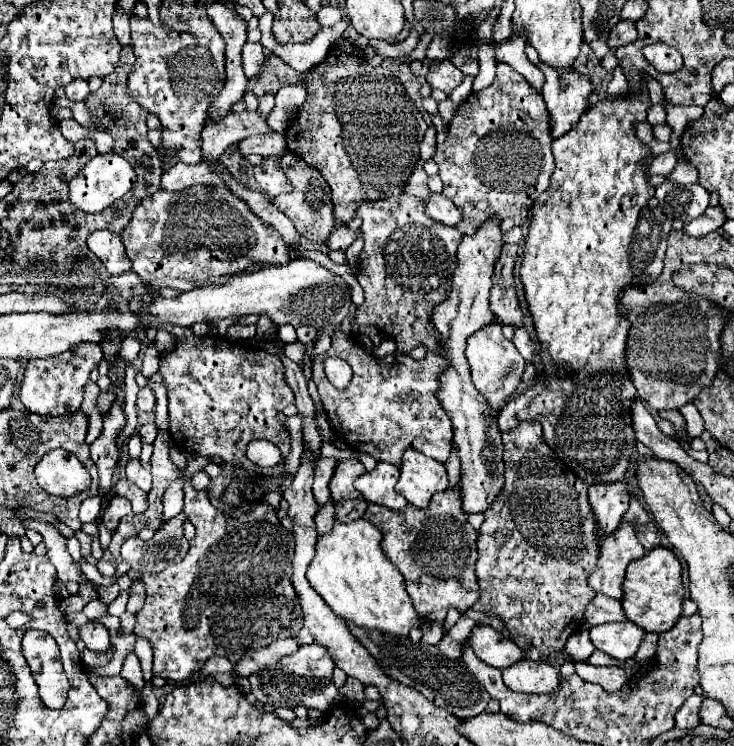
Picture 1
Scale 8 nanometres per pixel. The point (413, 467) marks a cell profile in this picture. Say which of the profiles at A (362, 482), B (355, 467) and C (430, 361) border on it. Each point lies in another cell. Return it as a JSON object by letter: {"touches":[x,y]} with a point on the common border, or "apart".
{"A":{"touches":[397,490]},"B":"apart","C":{"touches":[422,452]}}

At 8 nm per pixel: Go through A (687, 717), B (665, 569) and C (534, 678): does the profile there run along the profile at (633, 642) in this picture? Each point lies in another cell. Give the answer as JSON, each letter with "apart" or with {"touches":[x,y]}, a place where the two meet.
{"A":"apart","B":{"touches":[637,625]},"C":"apart"}

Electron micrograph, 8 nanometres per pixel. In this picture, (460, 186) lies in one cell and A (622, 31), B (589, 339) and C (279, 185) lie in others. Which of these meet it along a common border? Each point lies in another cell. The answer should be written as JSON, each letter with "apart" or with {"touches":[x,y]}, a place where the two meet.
{"A":"apart","B":{"touches":[551,174]},"C":"apart"}

